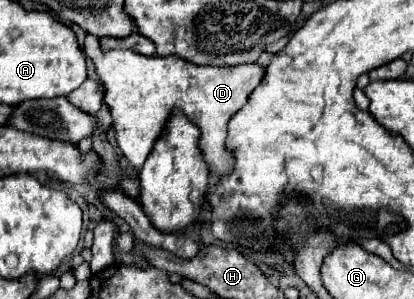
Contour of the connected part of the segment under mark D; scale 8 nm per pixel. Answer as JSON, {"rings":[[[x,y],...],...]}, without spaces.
{"rings":[[[88,34],[84,52],[92,58],[96,72],[106,90],[106,104],[110,106],[116,130],[116,142],[132,168],[140,170],[152,152],[156,140],[162,136],[170,114],[180,110],[200,130],[200,152],[210,168],[210,174],[218,178],[228,176],[234,168],[234,152],[226,146],[228,120],[238,112],[252,90],[264,78],[262,64],[246,64],[234,68],[212,68],[188,64],[180,56],[142,56],[130,50],[112,50],[102,54],[98,38]]]}

